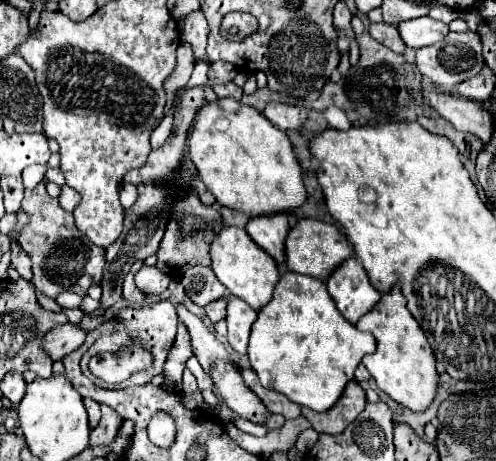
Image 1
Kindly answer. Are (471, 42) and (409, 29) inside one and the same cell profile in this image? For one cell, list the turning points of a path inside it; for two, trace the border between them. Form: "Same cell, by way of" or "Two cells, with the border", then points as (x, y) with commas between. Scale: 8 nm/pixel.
Two cells, with the border (416, 49), (436, 44), (436, 42), (439, 42), (442, 38), (444, 38), (444, 36), (446, 36), (446, 34), (448, 34), (449, 31)

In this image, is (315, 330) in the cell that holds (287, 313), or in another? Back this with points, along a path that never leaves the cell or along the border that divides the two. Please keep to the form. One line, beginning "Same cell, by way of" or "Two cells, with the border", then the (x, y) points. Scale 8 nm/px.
Same cell, by way of (300, 328)

